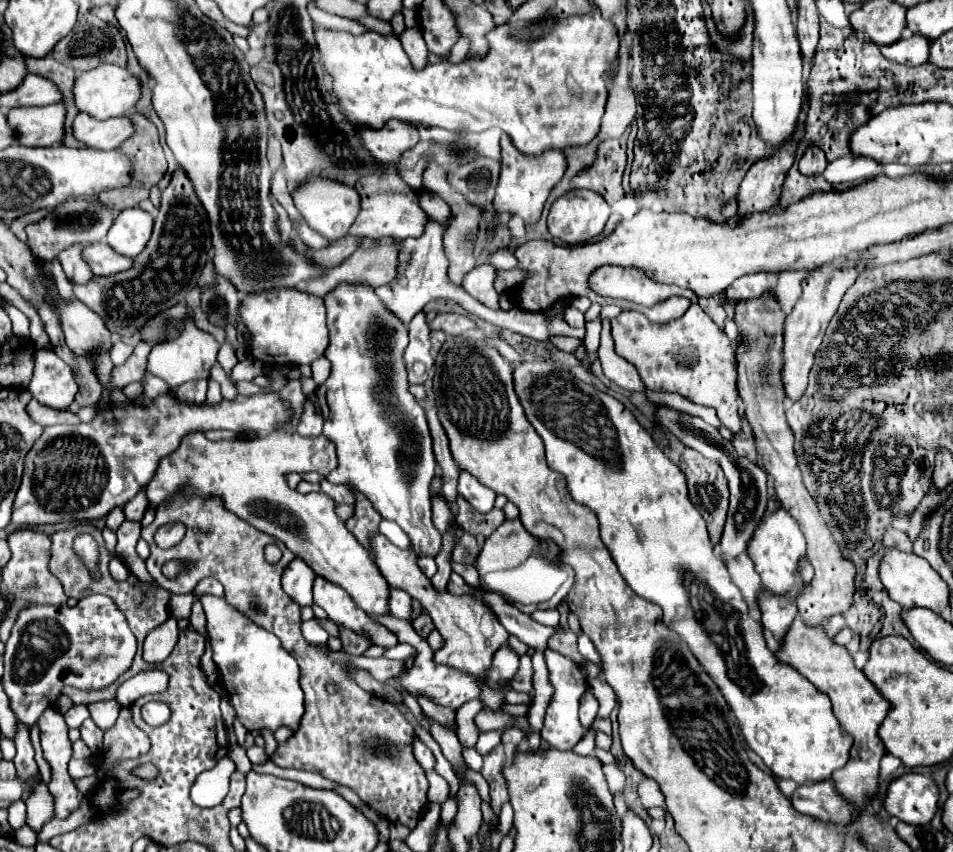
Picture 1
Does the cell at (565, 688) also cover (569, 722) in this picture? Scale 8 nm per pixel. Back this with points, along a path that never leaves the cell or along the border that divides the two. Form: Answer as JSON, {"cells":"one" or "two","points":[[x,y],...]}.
{"cells":"one","points":[[570,705]]}

